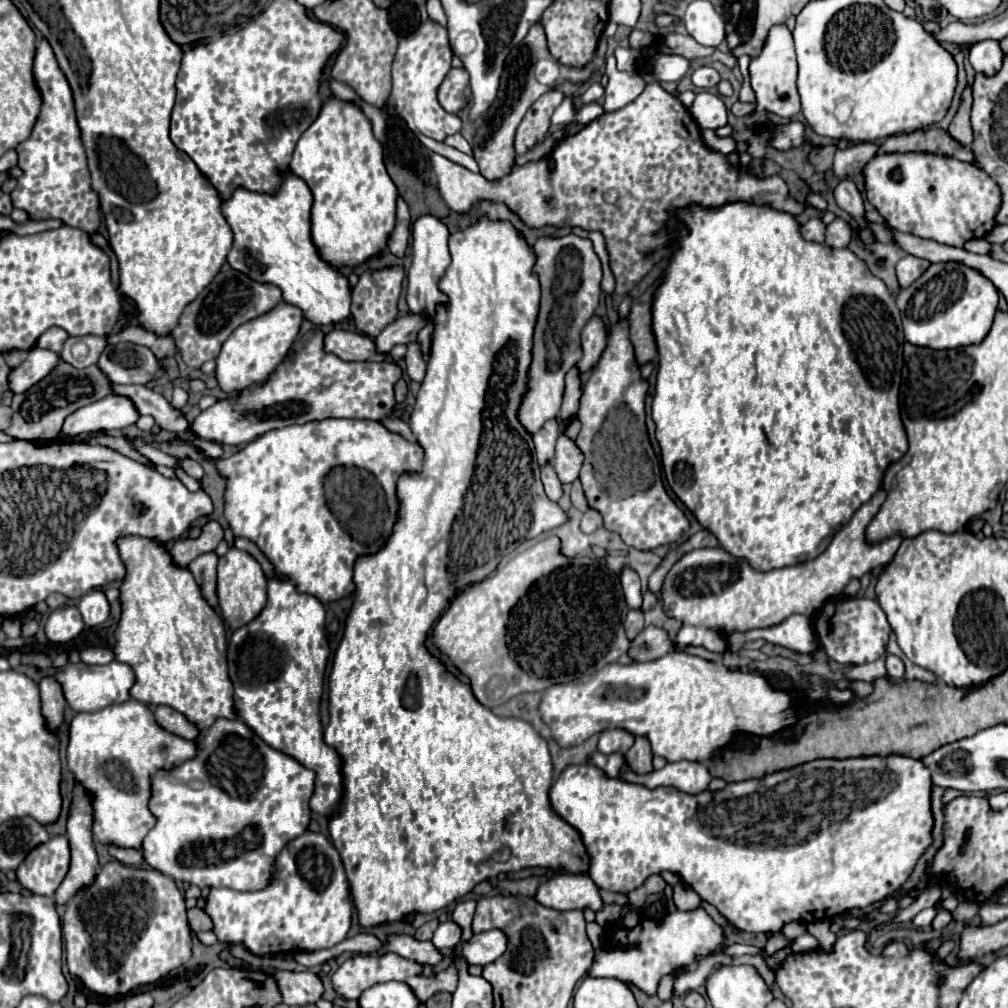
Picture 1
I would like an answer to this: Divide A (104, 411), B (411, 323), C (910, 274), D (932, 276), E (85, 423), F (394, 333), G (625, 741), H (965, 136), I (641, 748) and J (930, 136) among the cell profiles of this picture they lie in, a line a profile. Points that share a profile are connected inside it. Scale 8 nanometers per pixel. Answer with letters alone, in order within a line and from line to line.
A E
B F
C
D
G
H
I
J

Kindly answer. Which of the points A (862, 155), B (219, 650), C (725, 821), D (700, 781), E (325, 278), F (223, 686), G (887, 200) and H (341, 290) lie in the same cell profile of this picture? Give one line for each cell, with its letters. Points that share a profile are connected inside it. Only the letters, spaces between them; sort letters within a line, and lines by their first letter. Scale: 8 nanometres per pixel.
A
B F
C
D
E H
G

